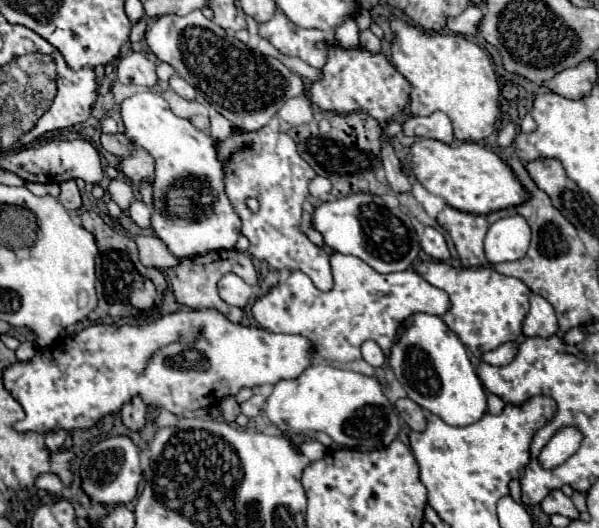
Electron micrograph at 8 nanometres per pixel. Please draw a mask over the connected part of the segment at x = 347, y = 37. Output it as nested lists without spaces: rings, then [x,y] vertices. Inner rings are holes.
[[[348,16],[348,20],[344,20],[344,24],[340,24],[340,28],[336,28],[336,42],[342,48],[356,48],[358,44],[358,24],[354,16]]]

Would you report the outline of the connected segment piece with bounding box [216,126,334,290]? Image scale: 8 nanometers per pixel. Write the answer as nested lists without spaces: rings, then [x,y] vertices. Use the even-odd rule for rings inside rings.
[[[268,126],[258,132],[234,130],[230,138],[216,144],[216,150],[226,172],[226,194],[242,218],[242,234],[250,240],[248,252],[278,270],[298,268],[306,272],[320,290],[330,290],[334,282],[328,254],[300,232],[302,202],[308,196],[308,182],[316,172],[300,158],[294,140],[286,134],[272,132]],[[250,196],[260,202],[258,214],[252,214],[244,204]]]

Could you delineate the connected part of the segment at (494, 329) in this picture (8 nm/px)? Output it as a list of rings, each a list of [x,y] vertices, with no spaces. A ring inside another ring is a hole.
[[[420,260],[414,270],[432,286],[444,290],[450,296],[450,308],[442,316],[446,326],[460,336],[468,352],[482,356],[496,350],[504,342],[516,340],[522,334],[524,316],[528,314],[530,288],[510,276],[502,276],[492,268],[454,268],[440,260]]]

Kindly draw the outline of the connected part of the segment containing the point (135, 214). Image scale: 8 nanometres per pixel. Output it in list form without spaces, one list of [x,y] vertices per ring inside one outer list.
[[[142,200],[138,202],[132,202],[130,206],[130,218],[140,226],[140,228],[150,228],[150,214],[152,214],[152,208],[148,204],[144,204]]]

